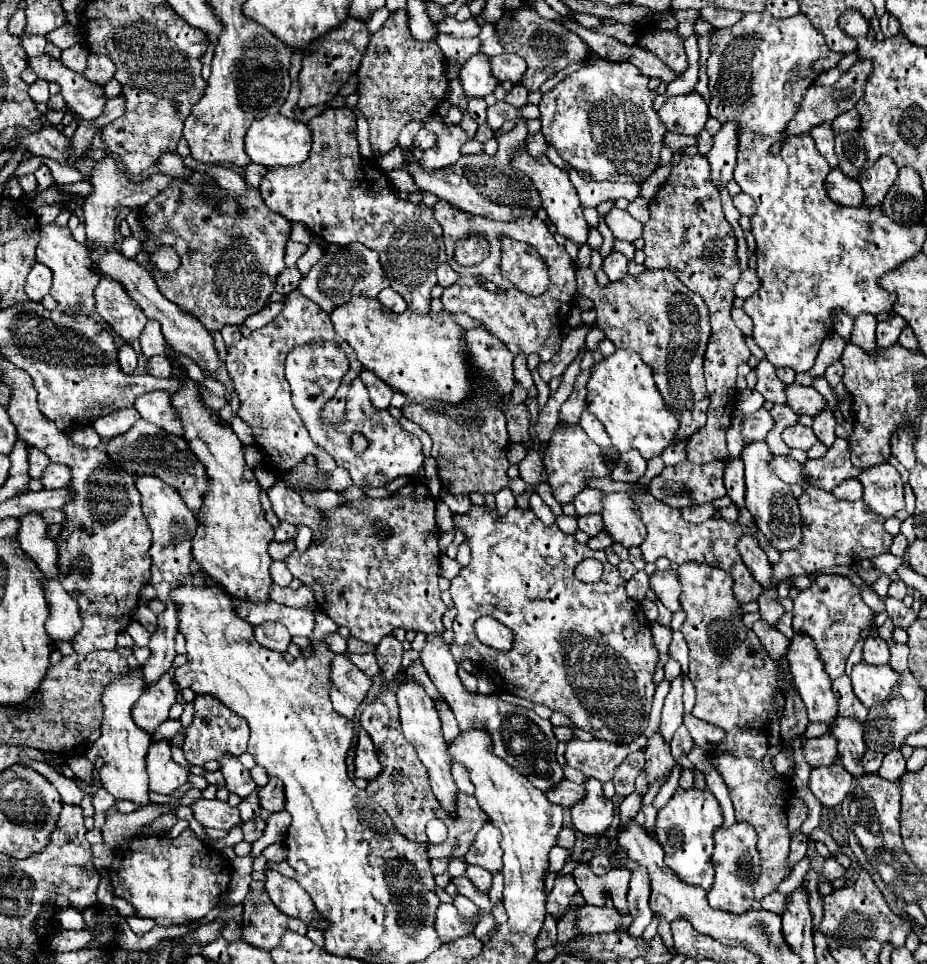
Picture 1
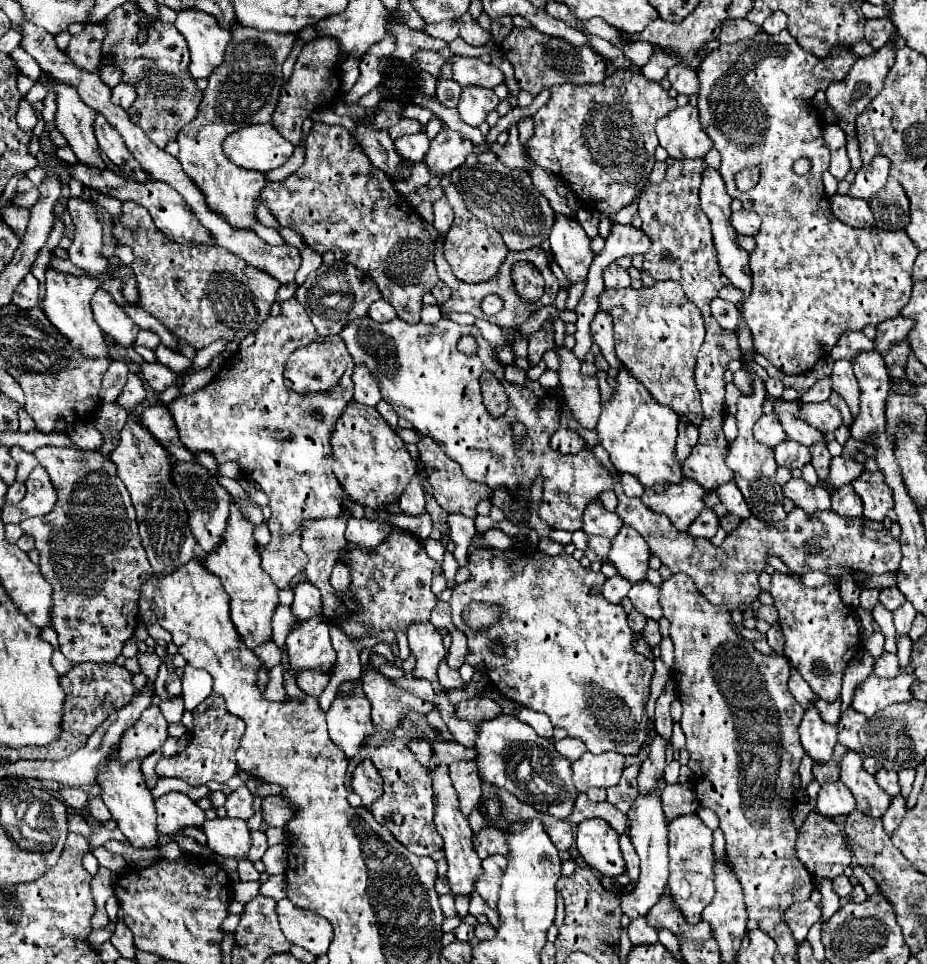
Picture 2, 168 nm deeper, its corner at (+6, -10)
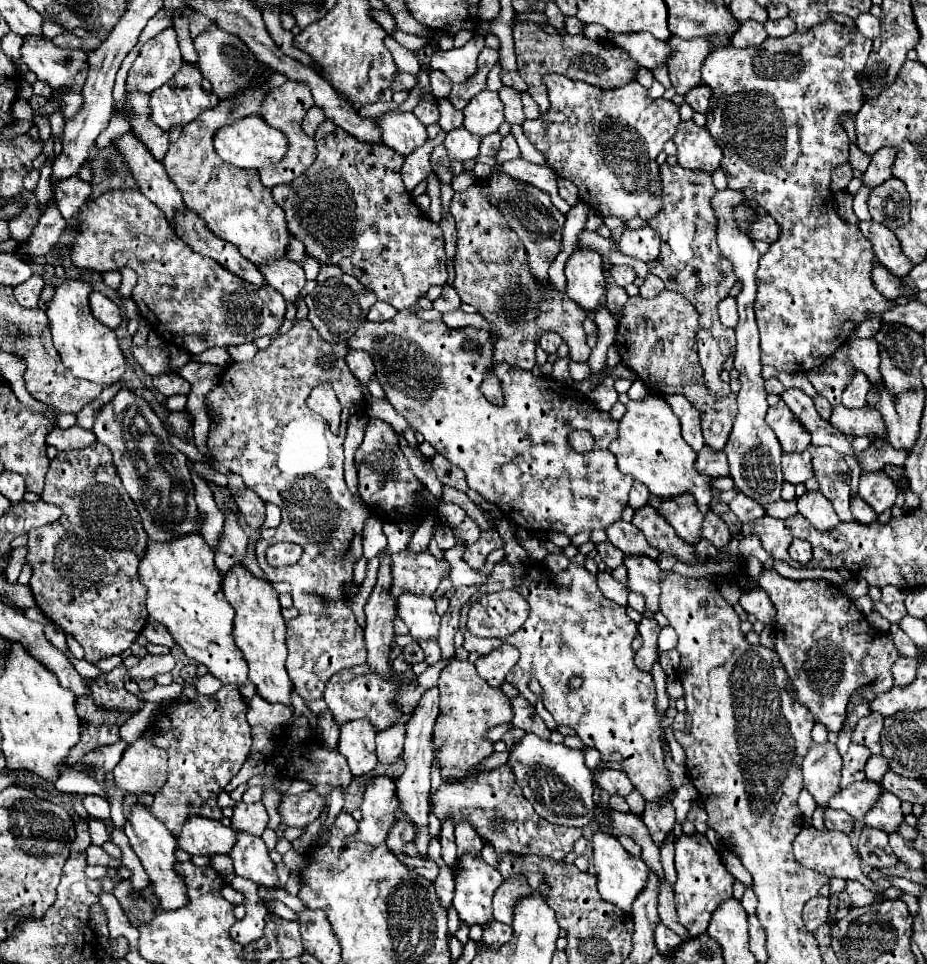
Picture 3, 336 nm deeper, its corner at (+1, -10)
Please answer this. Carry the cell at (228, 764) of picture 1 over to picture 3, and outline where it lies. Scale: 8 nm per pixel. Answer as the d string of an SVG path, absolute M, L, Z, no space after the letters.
M237 803L233 809L233 817L231 817L231 825L239 831L247 831L253 835L261 835L267 827L267 811L263 807L263 803Z

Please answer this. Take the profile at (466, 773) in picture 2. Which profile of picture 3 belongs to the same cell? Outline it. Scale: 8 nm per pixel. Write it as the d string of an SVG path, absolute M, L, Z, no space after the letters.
M461 821L455 825L455 839L457 839L457 857L467 853L467 849L471 849L473 853L481 853L483 841L469 821Z

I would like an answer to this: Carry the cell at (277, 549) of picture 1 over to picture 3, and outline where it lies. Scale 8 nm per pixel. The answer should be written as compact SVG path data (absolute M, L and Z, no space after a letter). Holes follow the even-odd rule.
M295 319L293 327L287 333L277 333L271 339L271 345L267 349L261 349L251 361L245 363L229 363L225 371L221 373L215 387L207 393L205 405L209 409L209 433L207 433L207 451L209 457L221 465L225 465L229 471L243 477L245 485L253 489L263 501L271 501L281 507L283 519L277 527L277 533L273 541L259 541L257 543L257 561L263 573L269 581L285 581L291 585L291 597L293 605L299 609L299 615L291 621L287 621L287 671L293 681L295 691L303 697L303 701L315 701L323 697L327 681L345 667L363 665L367 651L363 649L363 629L355 621L355 615L347 607L347 599L341 593L341 583L353 579L353 565L363 555L361 547L361 529L369 515L369 509L357 503L347 489L347 483L343 479L343 441L347 431L347 419L363 409L363 395L359 389L359 381L351 377L351 371L347 367L347 343L327 343L319 337L319 333L313 329L309 319ZM323 353L337 353L339 361L335 363L335 369L323 373L315 365ZM329 383L333 385L337 399L341 403L341 431L333 435L329 431L329 425L323 417L315 415L305 407L305 401L313 387ZM289 541L299 543L305 551L303 557L291 565L291 567L271 567L265 561L265 549L271 543Z

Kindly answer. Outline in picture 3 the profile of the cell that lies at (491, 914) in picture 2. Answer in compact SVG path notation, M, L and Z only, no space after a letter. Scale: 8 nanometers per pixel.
M487 921L487 925L483 925L483 941L487 945L503 945L503 941L511 939L511 925L503 925L499 921Z

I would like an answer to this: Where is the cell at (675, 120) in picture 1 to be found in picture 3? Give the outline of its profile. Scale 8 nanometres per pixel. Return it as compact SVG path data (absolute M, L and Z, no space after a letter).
M693 119L679 123L673 137L677 145L677 159L681 167L715 171L721 163L721 149L713 141L711 133L705 127L699 127Z

